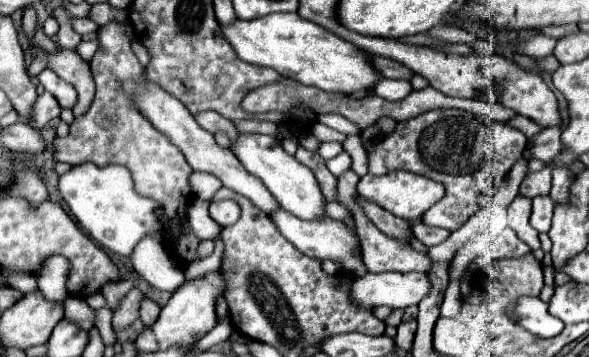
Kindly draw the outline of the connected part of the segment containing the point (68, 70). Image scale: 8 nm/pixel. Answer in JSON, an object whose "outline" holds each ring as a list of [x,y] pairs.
{"outline":[[[60,50],[58,54],[50,54],[48,68],[54,70],[62,80],[70,82],[78,92],[78,102],[74,106],[74,116],[84,116],[94,98],[94,80],[90,74],[90,66],[72,50]]]}

